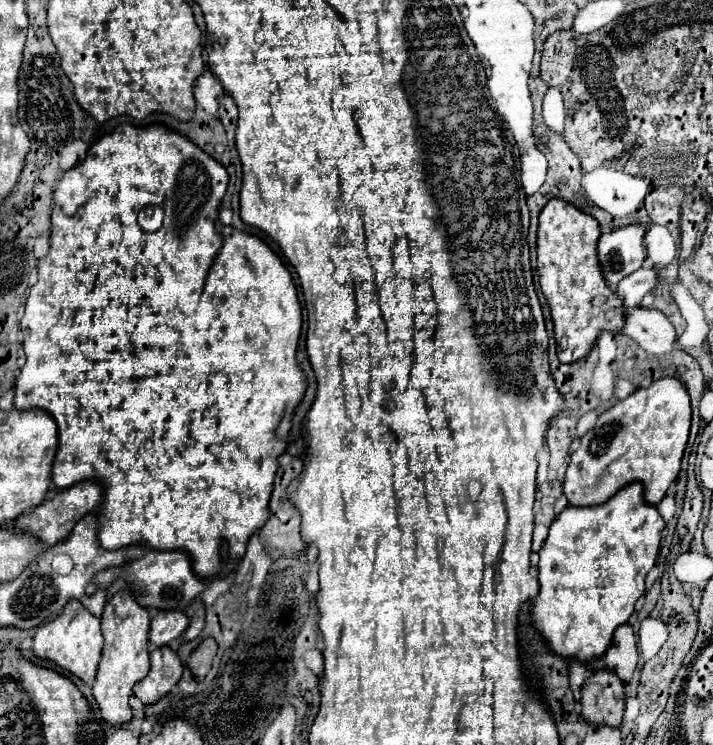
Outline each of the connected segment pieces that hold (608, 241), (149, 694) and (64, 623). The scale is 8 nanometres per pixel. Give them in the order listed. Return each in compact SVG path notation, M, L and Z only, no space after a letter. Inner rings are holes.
M629 224L599 238L599 262L611 288L615 288L625 276L641 268L645 262L645 232L647 228L643 224Z
M169 646L155 648L149 656L151 656L151 670L141 682L135 684L133 690L143 704L159 702L179 682L183 674L183 664Z
M71 600L55 620L41 624L33 636L33 652L37 658L55 662L57 666L69 670L85 684L89 684L97 674L101 650L103 650L101 620L91 616L91 612L87 612L83 604L77 604L77 600Z

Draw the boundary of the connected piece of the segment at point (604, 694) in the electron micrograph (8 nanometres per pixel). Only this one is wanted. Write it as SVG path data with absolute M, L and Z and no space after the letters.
M597 670L581 688L583 720L593 726L621 726L621 712L625 710L623 684L611 670Z

